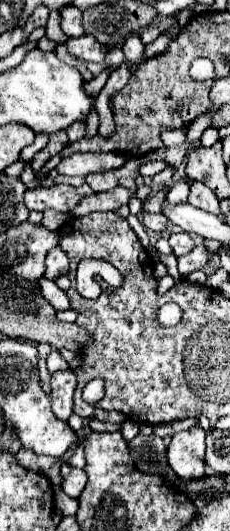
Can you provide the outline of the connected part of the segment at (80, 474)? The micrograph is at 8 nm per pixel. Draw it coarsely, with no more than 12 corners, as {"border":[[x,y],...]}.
{"border":[[71,469],[63,481],[63,491],[77,499],[87,485],[83,469]]}

